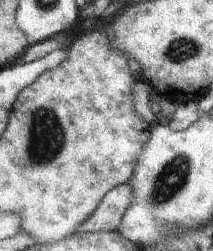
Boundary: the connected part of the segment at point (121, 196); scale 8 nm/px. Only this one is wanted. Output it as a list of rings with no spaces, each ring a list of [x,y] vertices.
[[[124,183],[114,187],[102,199],[98,209],[88,217],[80,227],[78,233],[95,233],[98,231],[115,231],[120,225],[124,211],[130,207],[132,201],[132,189]]]

